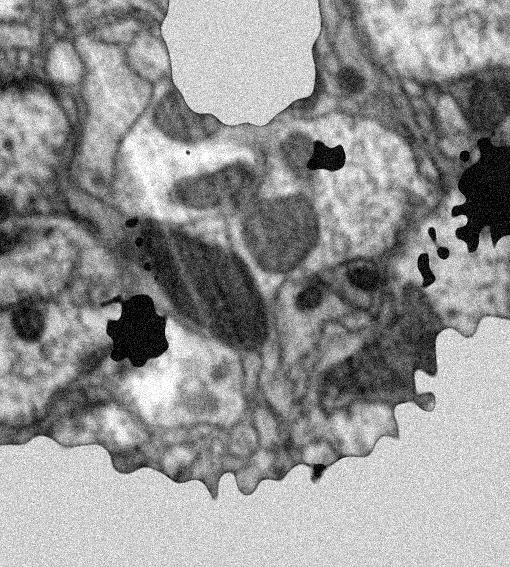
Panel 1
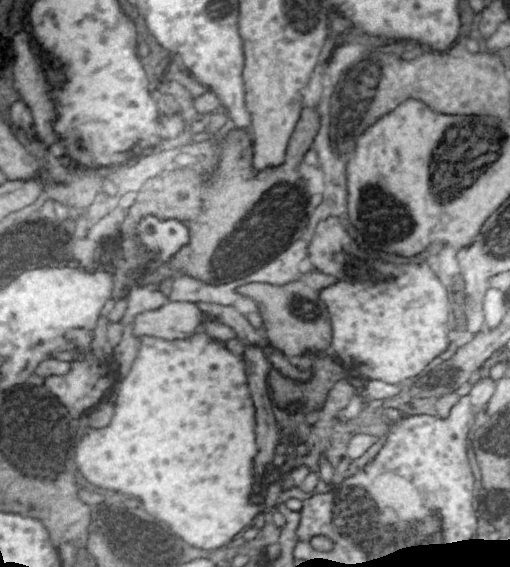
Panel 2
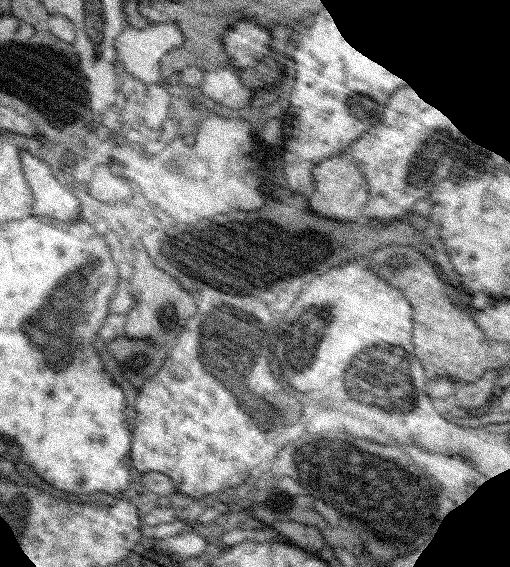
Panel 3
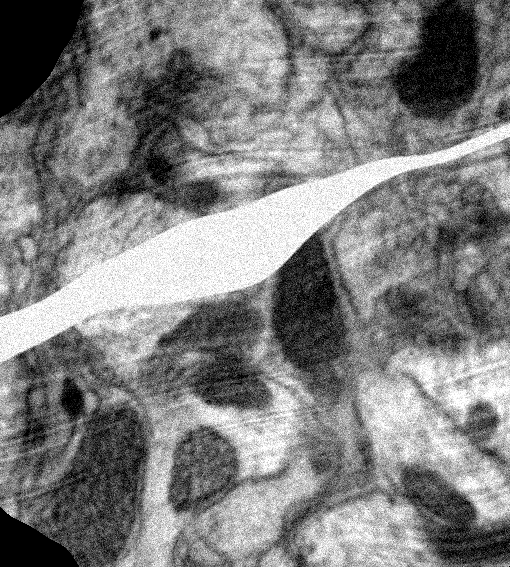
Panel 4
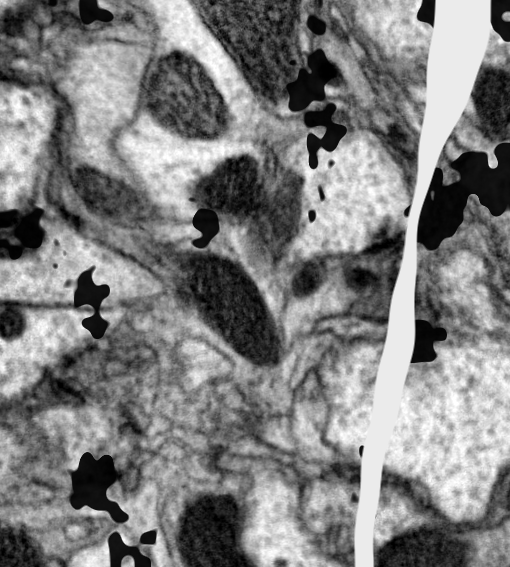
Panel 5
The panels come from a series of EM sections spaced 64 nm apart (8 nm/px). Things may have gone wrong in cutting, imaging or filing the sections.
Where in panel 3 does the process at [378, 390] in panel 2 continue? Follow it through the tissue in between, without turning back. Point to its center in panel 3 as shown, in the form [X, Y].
[157, 482]

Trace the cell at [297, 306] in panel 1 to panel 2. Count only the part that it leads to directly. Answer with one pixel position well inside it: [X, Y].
[294, 322]

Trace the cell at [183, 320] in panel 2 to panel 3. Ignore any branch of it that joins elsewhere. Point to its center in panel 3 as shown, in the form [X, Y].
[51, 198]

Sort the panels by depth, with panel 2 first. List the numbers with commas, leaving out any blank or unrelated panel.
2, 5, 4, 3, 1

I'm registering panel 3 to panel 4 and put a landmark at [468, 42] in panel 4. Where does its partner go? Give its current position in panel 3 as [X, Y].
[25, 47]

